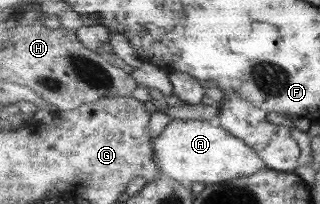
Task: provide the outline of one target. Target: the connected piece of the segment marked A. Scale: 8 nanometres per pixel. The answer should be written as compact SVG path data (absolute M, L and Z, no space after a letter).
M172 119L155 137L154 152L164 177L178 180L185 187L198 182L206 186L231 182L232 179L256 174L268 166L255 148L222 126L214 127L209 120Z

